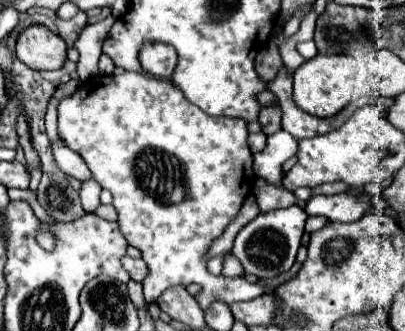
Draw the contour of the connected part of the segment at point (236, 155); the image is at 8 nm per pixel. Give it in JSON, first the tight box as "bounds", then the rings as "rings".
{"bounds":[58,41,264,309],"rings":[[[146,41],[140,49],[140,63],[144,67],[144,71],[152,73],[154,79],[148,79],[140,73],[122,73],[122,75],[96,75],[96,77],[90,77],[88,81],[84,81],[80,85],[80,89],[66,97],[60,107],[58,107],[58,133],[60,137],[66,141],[66,145],[70,149],[74,149],[76,153],[82,155],[82,159],[86,161],[88,169],[92,171],[92,177],[102,185],[102,189],[108,189],[114,197],[112,205],[118,213],[118,229],[120,233],[124,235],[124,239],[128,241],[128,245],[136,247],[142,251],[142,259],[148,263],[148,277],[144,279],[144,297],[148,303],[154,303],[168,287],[172,285],[188,285],[188,283],[198,283],[202,289],[198,291],[196,295],[196,301],[202,309],[206,309],[208,305],[211,305],[214,301],[223,301],[228,305],[233,302],[244,301],[244,299],[254,299],[254,297],[260,297],[264,293],[264,287],[260,287],[258,283],[252,284],[245,280],[245,278],[230,278],[224,276],[210,275],[206,271],[206,261],[202,259],[206,249],[210,247],[210,243],[222,235],[222,231],[226,229],[226,225],[236,217],[242,201],[250,195],[250,189],[252,189],[252,153],[248,149],[248,143],[246,143],[246,137],[248,137],[248,123],[244,119],[232,119],[232,117],[212,117],[212,115],[206,115],[204,111],[200,111],[196,105],[192,105],[190,101],[184,99],[184,95],[168,81],[172,69],[176,67],[176,49],[168,43],[152,43],[152,41]]]}

